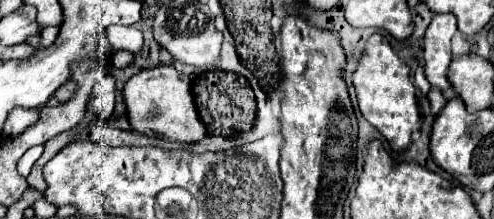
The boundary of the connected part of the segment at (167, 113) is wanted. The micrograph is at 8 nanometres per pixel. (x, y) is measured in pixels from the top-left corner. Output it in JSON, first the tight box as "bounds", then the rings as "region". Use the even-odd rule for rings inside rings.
{"bounds":[122,64,206,142],"region":[[[160,64],[156,68],[140,70],[134,74],[122,90],[124,104],[126,104],[126,116],[132,126],[132,130],[140,134],[150,134],[156,138],[166,138],[174,142],[198,142],[206,136],[206,126],[200,122],[194,98],[190,92],[192,80],[190,76],[178,72],[174,66]]]}

